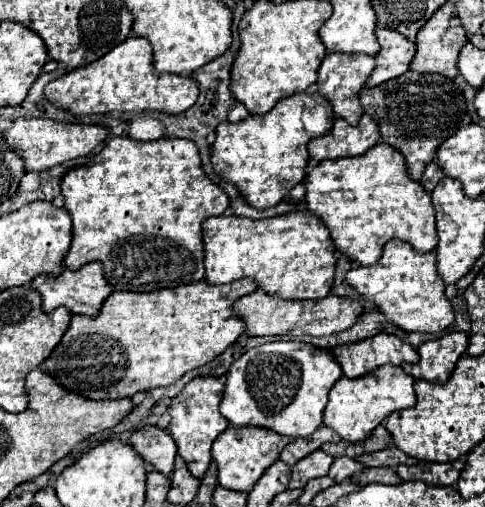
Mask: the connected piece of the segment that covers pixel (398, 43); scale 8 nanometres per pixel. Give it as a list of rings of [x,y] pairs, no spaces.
[[[378,28],[376,36],[380,42],[380,52],[376,54],[376,68],[366,82],[370,88],[408,72],[416,54],[416,44],[392,28]]]

